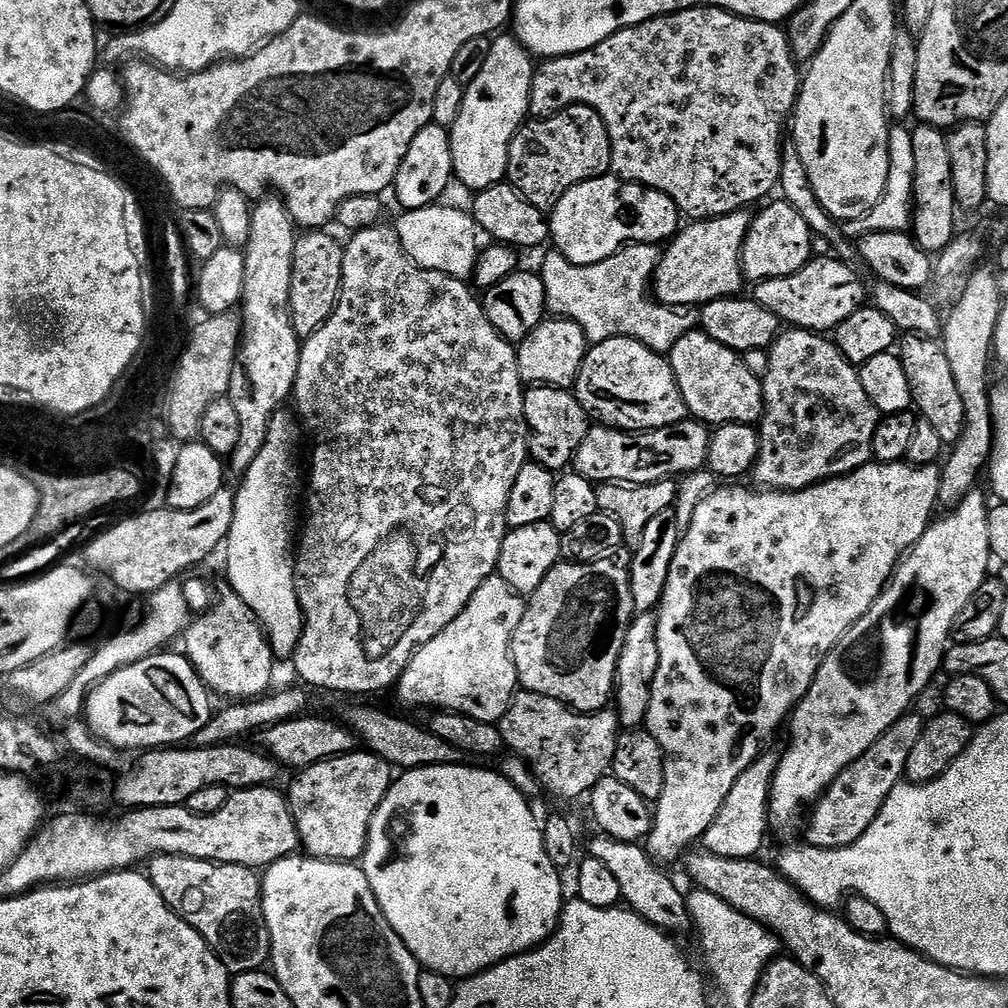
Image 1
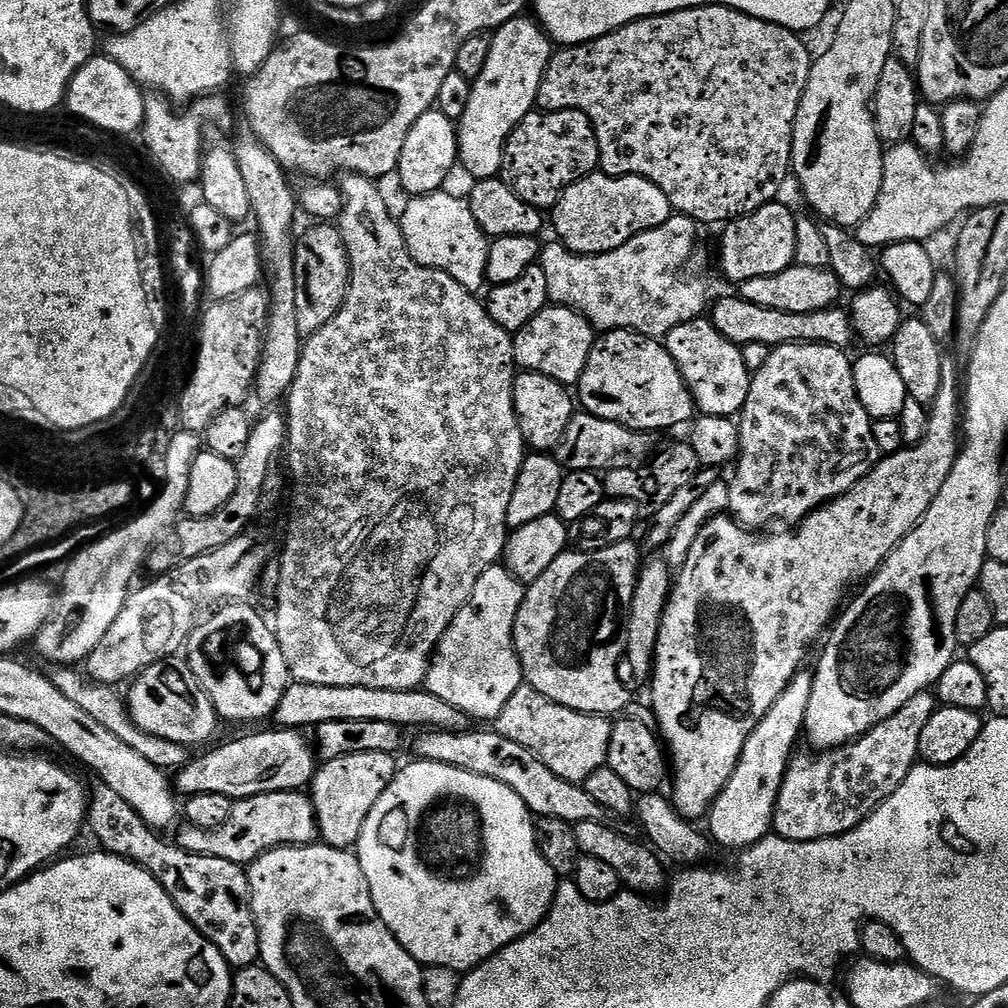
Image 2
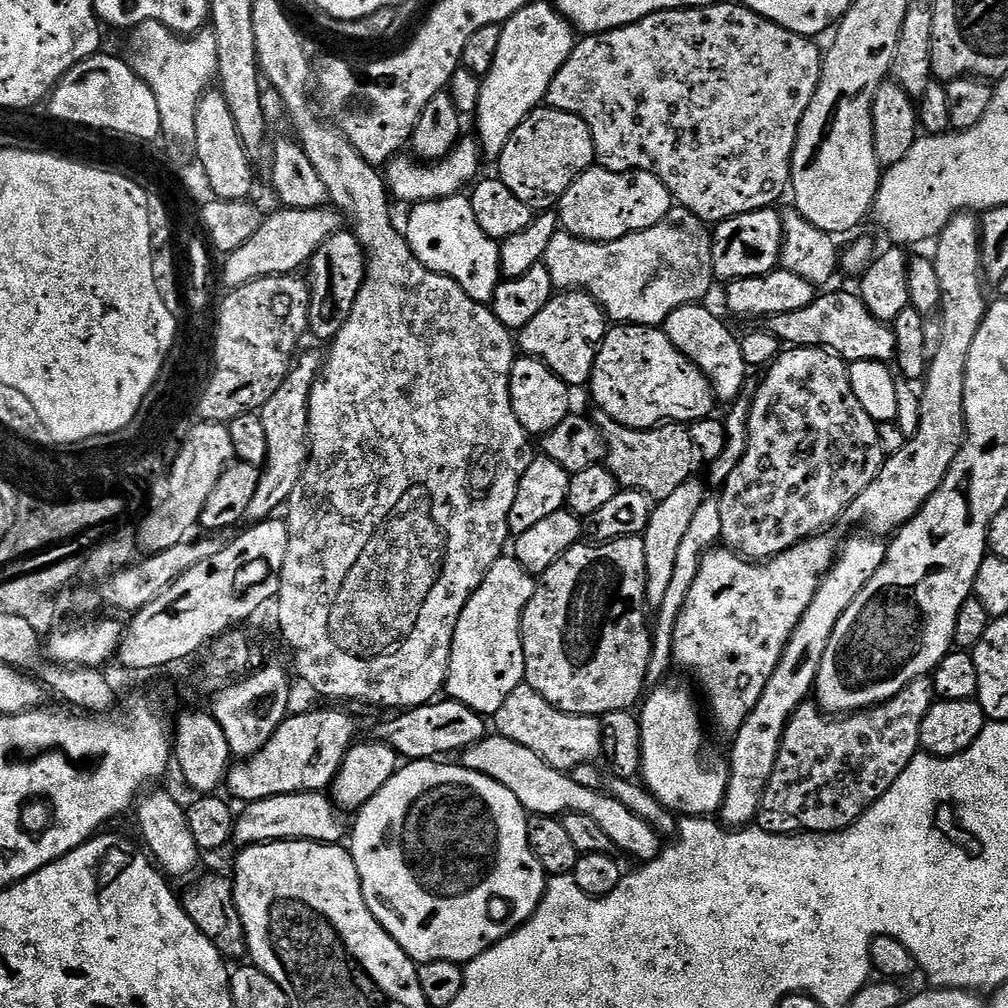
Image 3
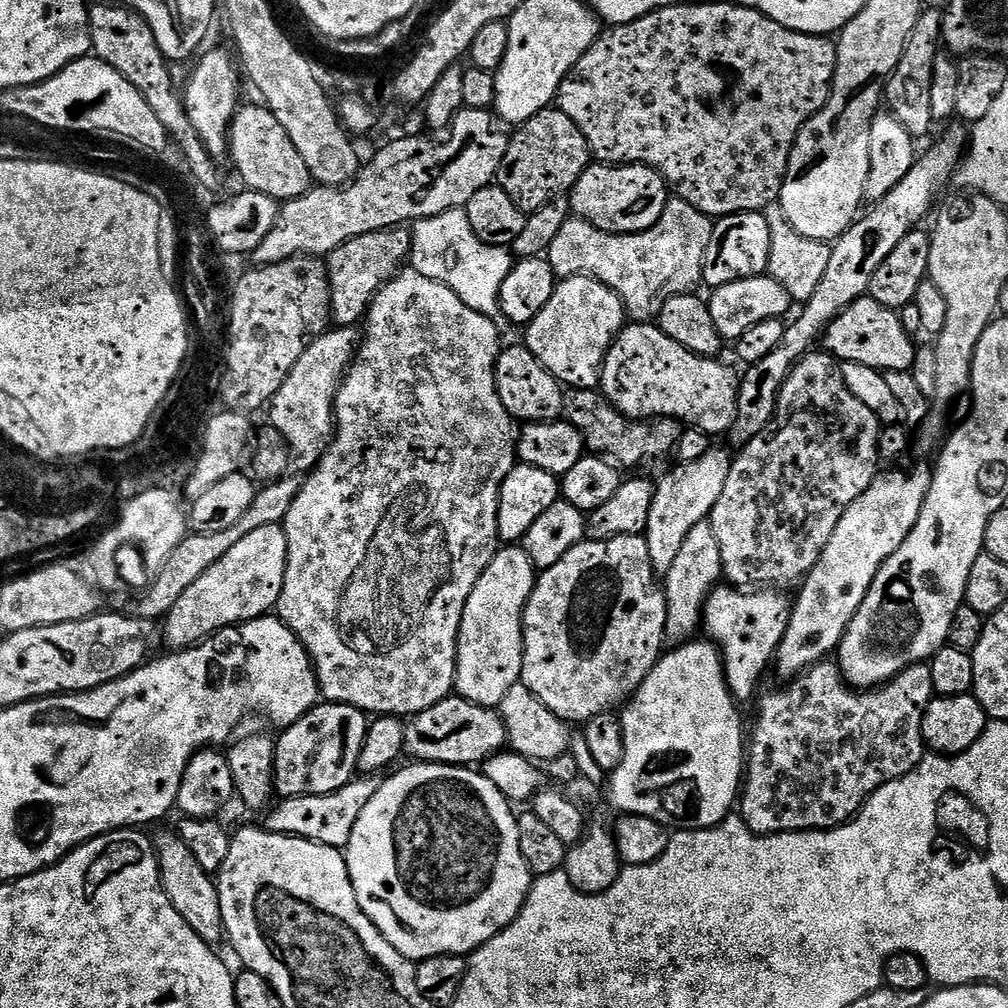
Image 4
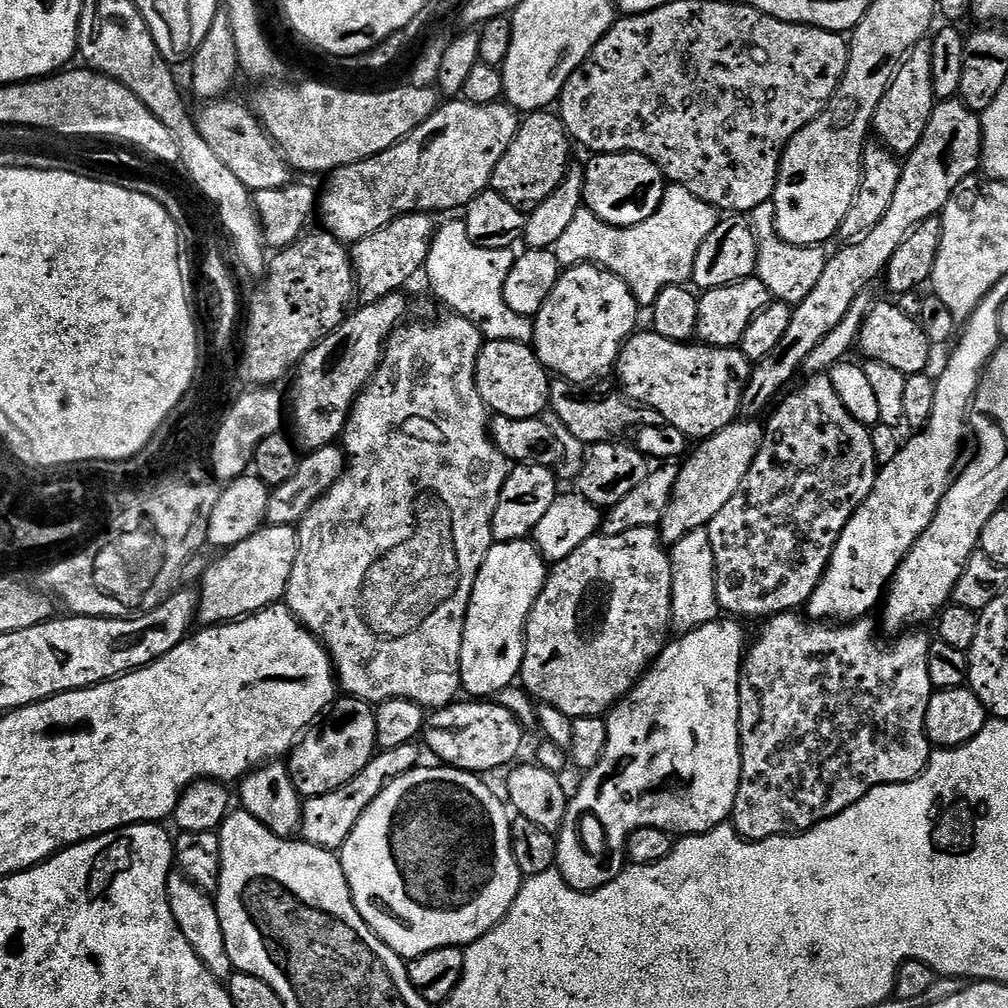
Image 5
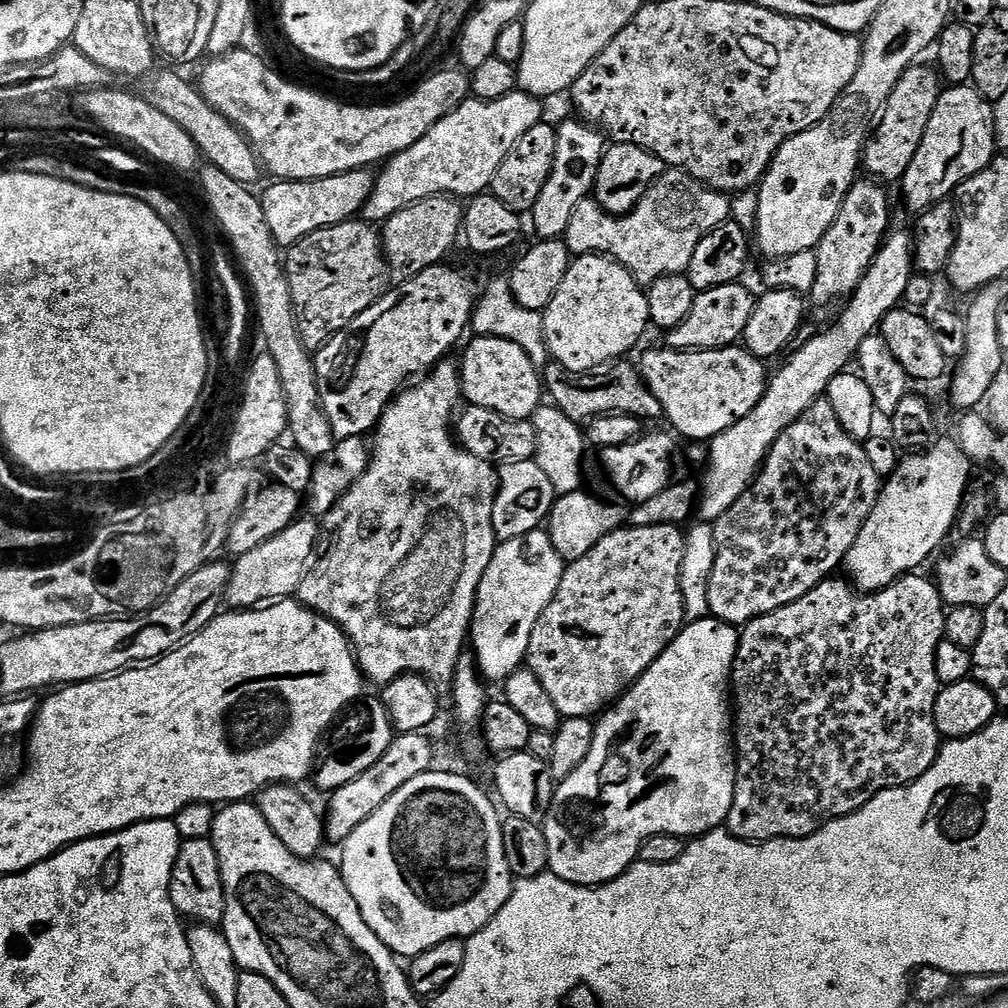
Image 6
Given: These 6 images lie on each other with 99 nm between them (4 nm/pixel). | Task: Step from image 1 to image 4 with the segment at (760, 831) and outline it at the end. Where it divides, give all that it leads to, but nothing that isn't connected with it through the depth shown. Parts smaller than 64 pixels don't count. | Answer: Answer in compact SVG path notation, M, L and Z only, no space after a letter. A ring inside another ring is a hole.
M888 472L877 475L876 480L862 493L842 514L842 522L834 526L834 534L830 534L830 542L820 550L820 557L814 567L808 571L799 585L800 593L794 596L792 617L788 623L786 634L782 638L780 648L774 657L774 672L783 678L795 678L801 672L808 671L839 649L842 638L854 618L854 614L862 606L878 570L906 542L910 530L918 522L924 509L924 496L930 490L932 476L924 472Z

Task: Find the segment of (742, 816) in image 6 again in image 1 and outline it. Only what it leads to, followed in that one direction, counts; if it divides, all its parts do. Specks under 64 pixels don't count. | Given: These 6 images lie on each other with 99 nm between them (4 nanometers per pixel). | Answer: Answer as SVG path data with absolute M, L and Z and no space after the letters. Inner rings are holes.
M905 714L862 758L858 758L820 795L820 799L811 805L810 815L806 820L807 843L813 848L841 848L850 846L870 830L874 818L882 810L886 798L890 798L890 790L894 790L905 779L906 762L910 762L910 750L922 738L925 717Z

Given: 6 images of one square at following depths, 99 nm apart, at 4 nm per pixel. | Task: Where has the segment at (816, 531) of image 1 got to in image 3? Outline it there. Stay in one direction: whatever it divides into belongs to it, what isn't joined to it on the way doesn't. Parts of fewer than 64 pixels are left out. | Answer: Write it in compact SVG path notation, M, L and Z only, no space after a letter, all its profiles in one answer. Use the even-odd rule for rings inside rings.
M969 211L959 212L940 231L934 247L934 263L944 295L938 309L942 346L928 361L928 374L920 392L920 425L915 436L905 439L898 454L885 459L874 482L858 494L850 509L850 516L861 520L869 533L880 538L895 533L918 515L920 507L942 486L964 444L966 362L990 303L989 297L984 297L986 280L980 266L980 220ZM821 534L803 540L798 546L773 556L771 560L753 562L736 555L727 546L716 546L700 559L697 577L681 610L673 636L673 661L689 668L708 695L712 716L724 732L735 734L746 722L748 715L762 698L770 674L778 666L794 630L800 622L814 594L832 568L838 555L838 540L832 534Z

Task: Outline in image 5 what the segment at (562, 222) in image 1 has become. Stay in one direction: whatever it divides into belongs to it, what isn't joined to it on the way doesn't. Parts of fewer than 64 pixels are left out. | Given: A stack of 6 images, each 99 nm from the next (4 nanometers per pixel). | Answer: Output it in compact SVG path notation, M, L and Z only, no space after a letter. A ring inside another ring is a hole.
M633 152L596 154L584 168L584 203L602 222L625 228L646 222L664 197L664 172L650 158Z

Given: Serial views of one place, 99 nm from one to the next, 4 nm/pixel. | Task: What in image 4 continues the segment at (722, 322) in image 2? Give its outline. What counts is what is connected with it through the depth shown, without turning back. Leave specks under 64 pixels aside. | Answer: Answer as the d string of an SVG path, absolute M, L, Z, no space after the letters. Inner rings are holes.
M867 294L846 306L828 325L822 337L823 351L844 364L879 368L881 372L912 372L916 364L916 344L913 333L902 326L899 311L874 302Z

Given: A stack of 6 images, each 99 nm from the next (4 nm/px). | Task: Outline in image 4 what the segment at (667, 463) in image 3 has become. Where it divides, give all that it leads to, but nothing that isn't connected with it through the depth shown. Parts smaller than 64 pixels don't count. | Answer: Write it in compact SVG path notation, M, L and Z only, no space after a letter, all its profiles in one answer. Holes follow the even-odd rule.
M568 388L564 394L563 419L580 429L584 435L585 445L593 453L603 454L619 462L625 469L632 468L643 460L660 460L663 456L670 454L672 456L677 451L682 433L679 420L667 418L660 418L655 422L629 420L604 397L603 392L596 388Z

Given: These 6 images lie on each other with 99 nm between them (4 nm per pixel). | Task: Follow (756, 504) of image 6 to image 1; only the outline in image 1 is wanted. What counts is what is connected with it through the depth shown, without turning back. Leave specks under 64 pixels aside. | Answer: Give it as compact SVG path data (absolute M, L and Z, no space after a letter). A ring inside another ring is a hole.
M792 328L781 331L780 337L772 343L770 349L770 363L766 374L762 378L764 385L764 415L758 425L760 433L760 454L756 459L756 464L750 473L751 479L756 479L755 483L764 490L775 490L778 492L797 492L803 488L809 488L820 483L821 480L833 480L836 476L845 476L854 470L858 470L864 464L873 459L872 443L874 442L874 430L880 425L882 413L870 402L870 394L862 390L862 382L857 365L849 360L836 349L835 343L823 335L810 332L802 328Z

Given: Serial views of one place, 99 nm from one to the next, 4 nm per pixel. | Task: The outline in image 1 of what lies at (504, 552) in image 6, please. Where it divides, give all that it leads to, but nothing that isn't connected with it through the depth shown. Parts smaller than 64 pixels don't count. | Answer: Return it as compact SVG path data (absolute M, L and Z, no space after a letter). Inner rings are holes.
M493 574L486 578L486 582L482 582L482 586L478 586L478 590L471 593L468 598L468 605L462 610L462 614L458 614L458 618L454 618L454 622L450 622L450 626L446 626L446 630L442 630L442 634L438 634L434 638L430 638L421 648L417 649L410 658L410 662L406 666L406 670L400 675L398 681L398 689L400 688L400 700L404 704L409 704L412 708L432 708L431 710L443 710L446 712L460 713L466 716L473 716L482 722L490 722L496 724L508 712L511 706L513 696L518 692L518 681L516 679L516 667L512 661L512 635L514 630L518 630L518 622L522 622L524 617L524 609L526 600L519 592L515 592L512 587L507 584L499 574Z

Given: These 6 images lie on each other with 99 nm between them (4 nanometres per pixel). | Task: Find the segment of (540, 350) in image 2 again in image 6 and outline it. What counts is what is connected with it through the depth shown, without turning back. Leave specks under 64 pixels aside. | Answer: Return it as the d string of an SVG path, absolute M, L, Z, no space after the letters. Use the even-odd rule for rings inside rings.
M577 256L566 270L566 278L562 278L562 286L558 286L558 294L550 298L550 306L544 309L544 337L548 347L548 355L555 363L566 370L581 374L592 374L605 364L611 365L619 361L640 339L644 331L650 328L650 306L648 293L637 280L618 261L609 256Z

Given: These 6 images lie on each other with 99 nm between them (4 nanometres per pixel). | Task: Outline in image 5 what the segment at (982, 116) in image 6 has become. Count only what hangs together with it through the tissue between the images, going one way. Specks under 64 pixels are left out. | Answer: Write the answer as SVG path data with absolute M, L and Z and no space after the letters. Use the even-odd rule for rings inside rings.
M959 98L939 101L930 114L922 142L918 142L918 146L914 146L914 150L903 161L904 169L902 178L898 178L898 191L882 222L878 222L870 234L845 243L842 246L844 248L829 255L822 278L815 283L810 294L792 308L786 335L779 340L778 346L774 346L774 350L770 350L770 354L766 354L766 358L755 361L742 394L739 410L741 417L760 418L760 415L763 417L769 411L773 401L789 387L787 384L795 378L796 371L799 373L803 369L814 346L818 346L818 342L822 342L822 338L826 338L826 334L830 334L830 330L834 330L834 326L846 318L846 310L854 306L854 298L862 295L867 284L875 280L877 283L883 277L885 266L890 258L894 258L894 250L906 242L906 238L919 224L939 217L958 182L973 175L981 167L983 150L984 125L981 117L970 111Z

